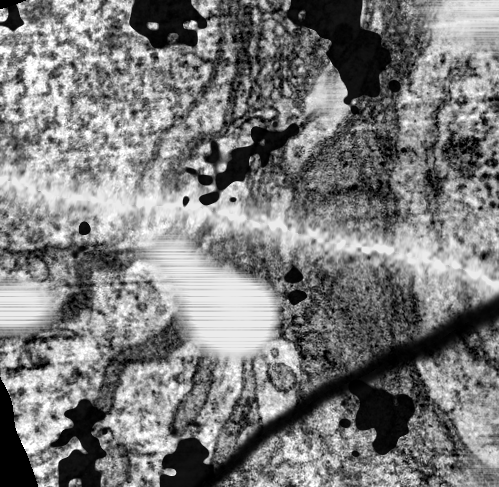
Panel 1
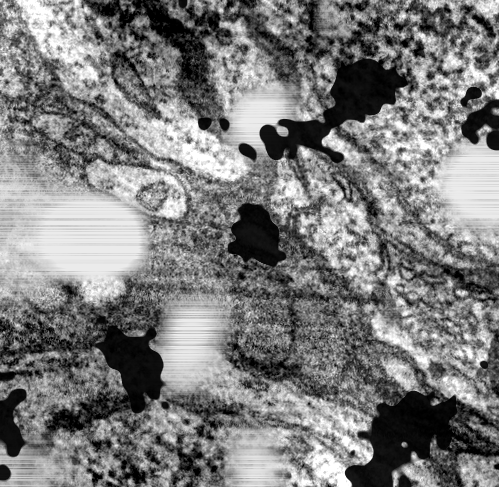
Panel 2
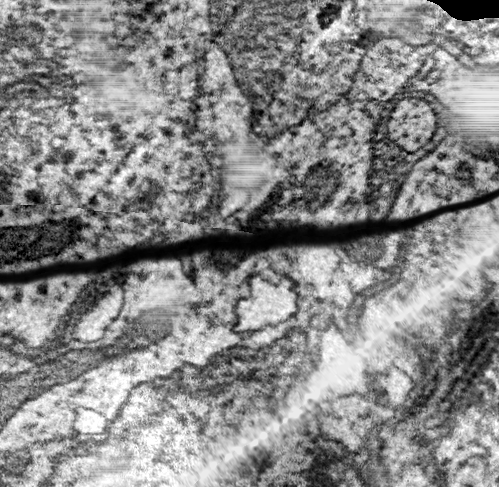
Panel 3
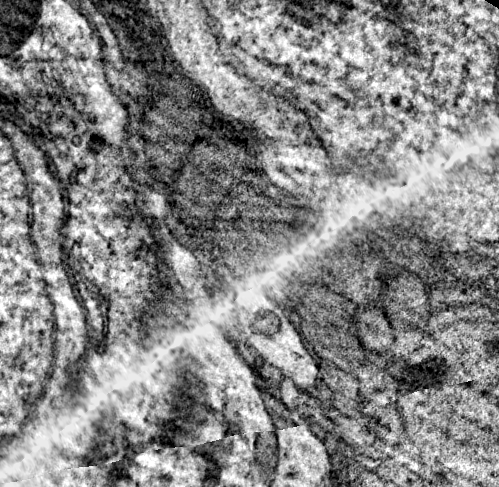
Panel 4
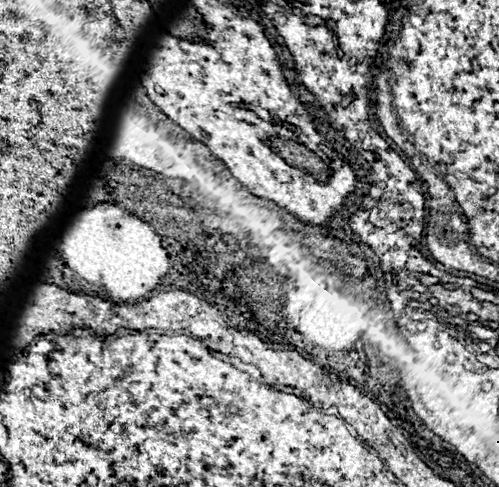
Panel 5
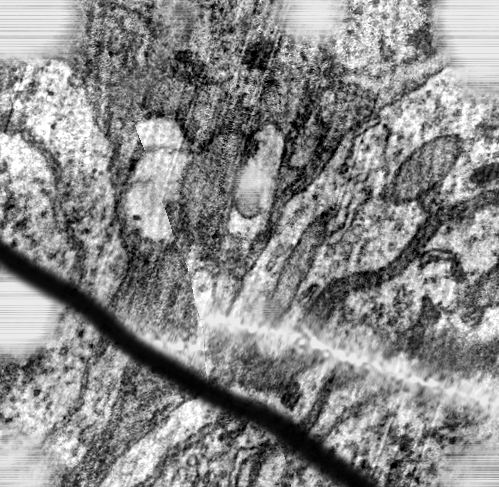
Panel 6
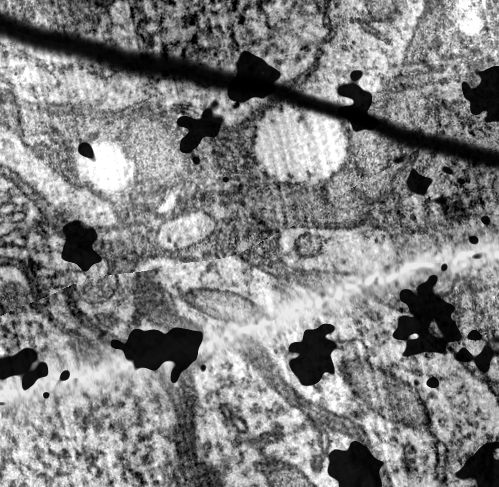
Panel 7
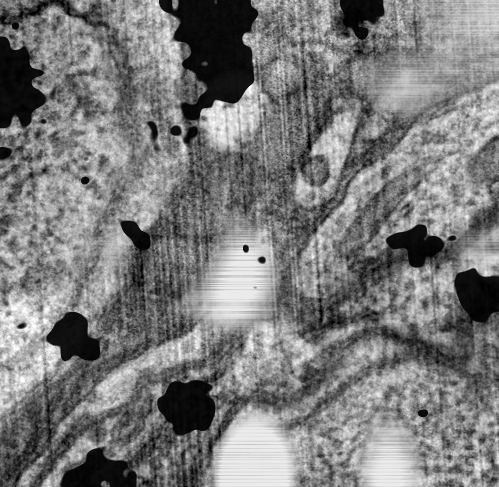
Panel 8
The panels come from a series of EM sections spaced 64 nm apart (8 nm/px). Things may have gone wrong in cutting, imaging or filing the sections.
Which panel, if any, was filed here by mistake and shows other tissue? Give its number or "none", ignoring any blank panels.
3

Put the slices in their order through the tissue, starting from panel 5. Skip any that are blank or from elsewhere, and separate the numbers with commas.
5, 7, 6, 8, 1, 2, 4

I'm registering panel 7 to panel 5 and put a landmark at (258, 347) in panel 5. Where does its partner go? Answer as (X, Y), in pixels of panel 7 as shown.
(152, 103)

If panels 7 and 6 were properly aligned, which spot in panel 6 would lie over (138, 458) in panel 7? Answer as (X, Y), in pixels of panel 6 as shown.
(436, 446)

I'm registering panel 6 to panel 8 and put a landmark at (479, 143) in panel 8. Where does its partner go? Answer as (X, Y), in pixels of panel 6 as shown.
(404, 155)

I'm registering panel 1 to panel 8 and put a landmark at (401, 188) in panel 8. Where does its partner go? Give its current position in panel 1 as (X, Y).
(193, 396)

